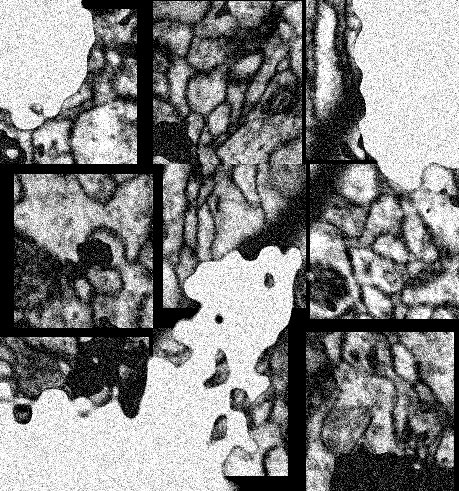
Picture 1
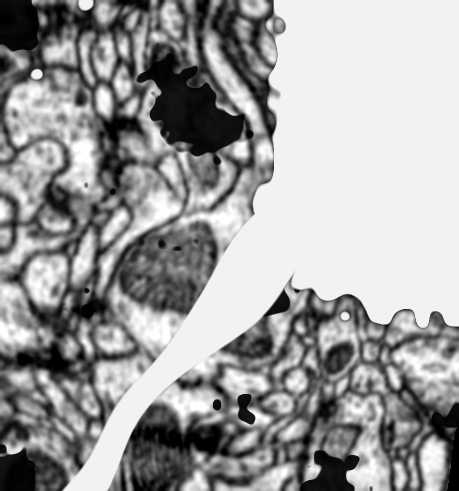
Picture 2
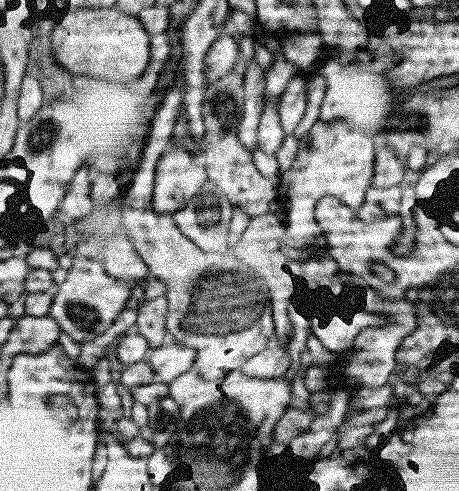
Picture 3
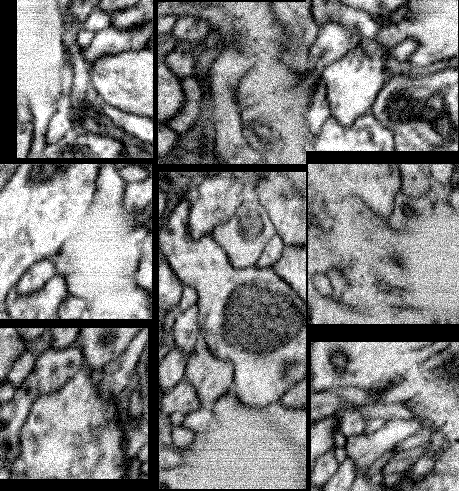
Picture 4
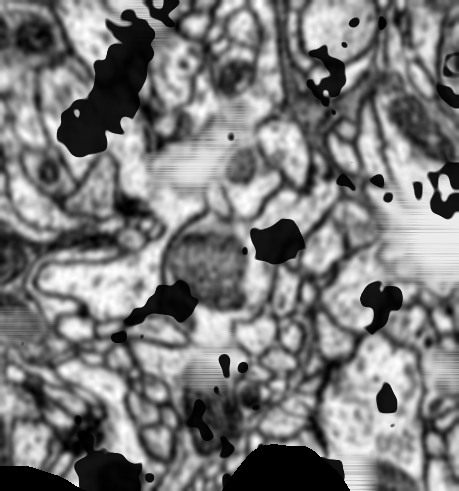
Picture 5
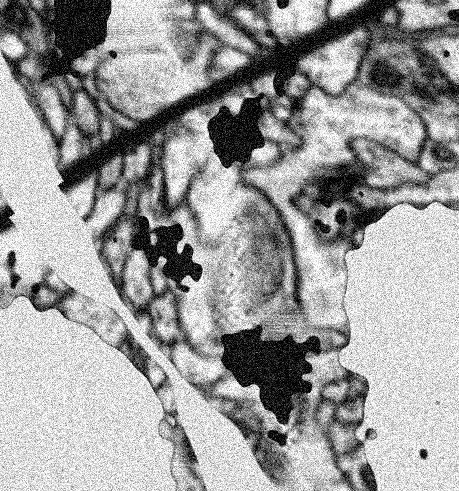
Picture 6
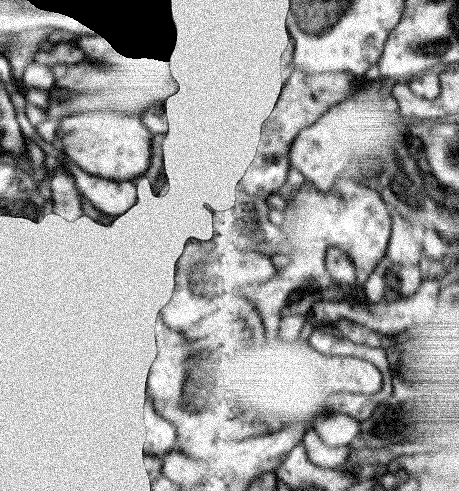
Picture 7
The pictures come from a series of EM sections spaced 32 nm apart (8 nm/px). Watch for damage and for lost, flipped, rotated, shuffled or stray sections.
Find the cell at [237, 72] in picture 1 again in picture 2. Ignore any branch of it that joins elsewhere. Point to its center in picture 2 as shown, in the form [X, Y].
[130, 21]

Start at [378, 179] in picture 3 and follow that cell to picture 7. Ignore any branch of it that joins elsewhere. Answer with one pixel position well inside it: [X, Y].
[403, 248]

